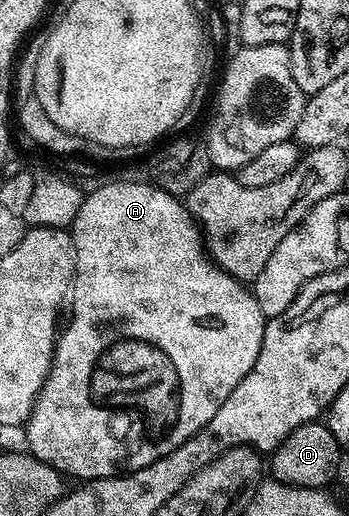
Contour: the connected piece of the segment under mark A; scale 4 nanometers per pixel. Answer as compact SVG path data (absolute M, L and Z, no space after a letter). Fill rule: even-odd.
M141 181L142 183L106 183L103 187L98 187L94 192L87 194L80 205L80 213L76 213L76 221L72 228L74 237L74 285L72 288L72 299L74 295L74 308L70 311L70 324L57 336L56 346L54 349L54 360L50 362L50 372L46 378L46 383L42 387L42 391L38 394L38 400L34 402L34 408L30 414L30 419L24 424L24 432L26 431L26 443L29 454L34 455L55 471L63 476L71 475L72 478L78 479L74 481L89 481L92 479L110 479L114 475L127 475L129 471L136 469L144 469L148 465L152 465L152 461L156 461L160 457L164 457L168 453L172 453L172 449L176 449L180 445L184 445L184 441L188 441L188 437L192 437L201 427L208 425L208 421L212 421L216 409L220 409L220 405L224 405L224 401L228 401L228 393L232 393L232 389L236 389L236 385L240 385L240 381L244 381L244 377L248 373L248 369L252 369L252 365L256 365L256 353L260 353L260 341L264 341L264 329L266 328L267 317L264 313L260 313L260 305L254 299L254 292L249 286L243 285L239 280L233 279L226 271L217 266L213 259L210 258L202 238L201 230L194 218L190 216L190 210L186 208L185 202L179 196L170 195L164 189L154 186L149 181Z

